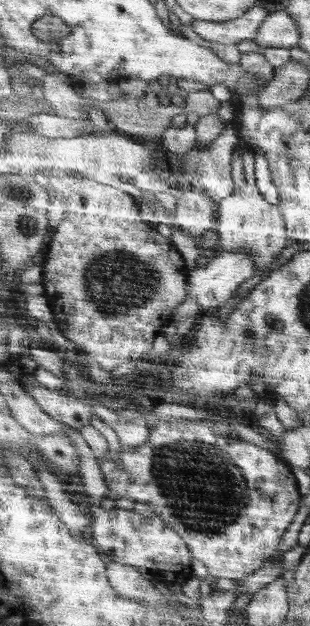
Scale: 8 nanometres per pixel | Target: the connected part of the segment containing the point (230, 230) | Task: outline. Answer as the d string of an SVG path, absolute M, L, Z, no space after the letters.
M247 186L237 191L231 201L220 204L219 238L222 244L221 251L247 251L257 261L257 274L267 273L271 265L279 259L283 249L292 243L288 235L288 225L279 205L273 205L265 199L260 188Z

